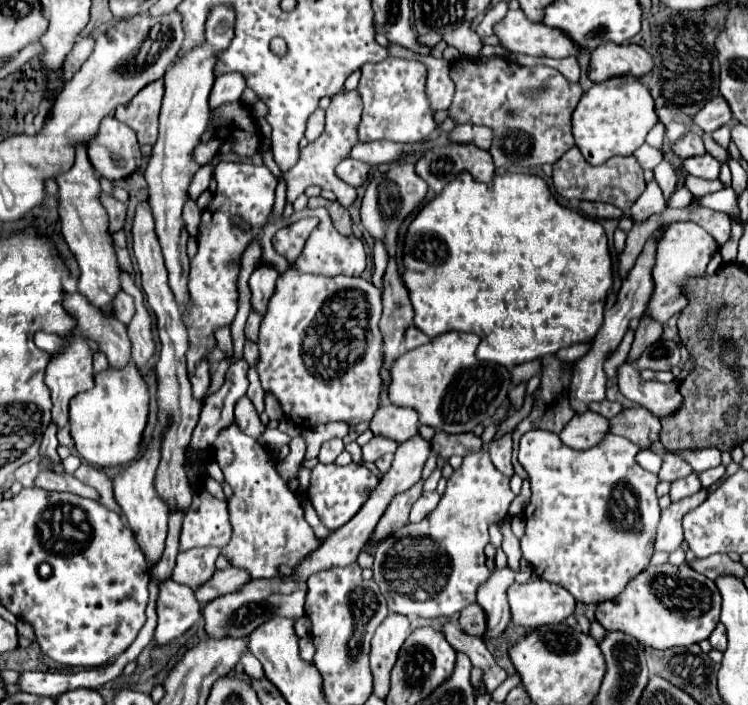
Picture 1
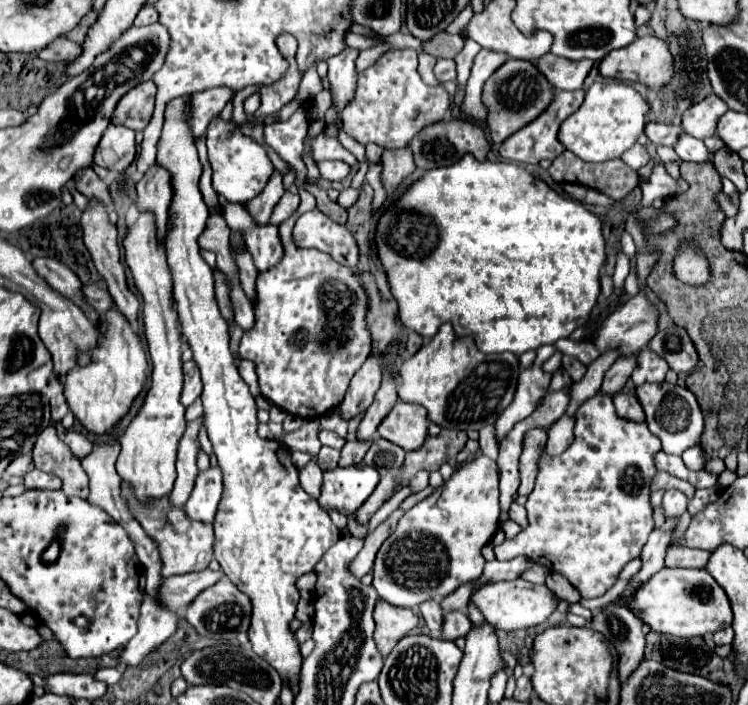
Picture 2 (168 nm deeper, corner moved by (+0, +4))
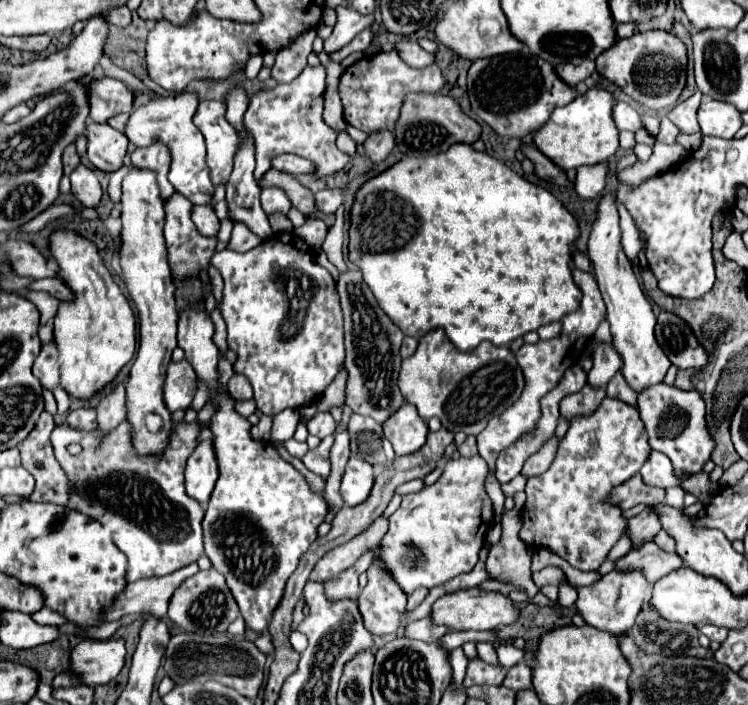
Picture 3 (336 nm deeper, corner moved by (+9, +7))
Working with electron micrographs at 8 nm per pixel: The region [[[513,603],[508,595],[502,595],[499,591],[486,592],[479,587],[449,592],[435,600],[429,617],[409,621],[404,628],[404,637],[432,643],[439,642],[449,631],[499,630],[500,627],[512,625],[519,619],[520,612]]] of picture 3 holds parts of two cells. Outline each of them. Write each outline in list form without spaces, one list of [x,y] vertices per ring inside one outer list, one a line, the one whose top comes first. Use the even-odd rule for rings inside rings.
[[[479,587],[449,592],[437,598],[431,605],[431,623],[446,627],[449,631],[494,631],[500,627],[512,625],[519,619],[520,612],[513,605],[509,596],[502,595],[499,591],[486,592]]]
[[[424,617],[416,621],[409,621],[404,628],[406,639],[419,640],[421,642],[439,642],[449,632],[446,627],[439,627],[431,623],[430,617]]]

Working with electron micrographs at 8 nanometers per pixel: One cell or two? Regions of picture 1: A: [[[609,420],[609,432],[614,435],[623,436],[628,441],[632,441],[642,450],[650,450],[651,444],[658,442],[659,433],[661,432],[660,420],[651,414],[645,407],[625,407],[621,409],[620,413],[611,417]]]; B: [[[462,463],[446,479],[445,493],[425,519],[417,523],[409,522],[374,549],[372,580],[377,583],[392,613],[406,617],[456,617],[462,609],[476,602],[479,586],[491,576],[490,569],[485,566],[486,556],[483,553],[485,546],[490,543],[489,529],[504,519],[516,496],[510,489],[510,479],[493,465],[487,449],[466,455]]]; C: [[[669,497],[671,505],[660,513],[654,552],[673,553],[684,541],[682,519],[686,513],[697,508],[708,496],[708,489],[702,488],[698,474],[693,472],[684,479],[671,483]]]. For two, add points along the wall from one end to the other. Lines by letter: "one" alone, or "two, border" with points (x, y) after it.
A: one
B: one
C: two, border (701, 487), (691, 496), (672, 502)

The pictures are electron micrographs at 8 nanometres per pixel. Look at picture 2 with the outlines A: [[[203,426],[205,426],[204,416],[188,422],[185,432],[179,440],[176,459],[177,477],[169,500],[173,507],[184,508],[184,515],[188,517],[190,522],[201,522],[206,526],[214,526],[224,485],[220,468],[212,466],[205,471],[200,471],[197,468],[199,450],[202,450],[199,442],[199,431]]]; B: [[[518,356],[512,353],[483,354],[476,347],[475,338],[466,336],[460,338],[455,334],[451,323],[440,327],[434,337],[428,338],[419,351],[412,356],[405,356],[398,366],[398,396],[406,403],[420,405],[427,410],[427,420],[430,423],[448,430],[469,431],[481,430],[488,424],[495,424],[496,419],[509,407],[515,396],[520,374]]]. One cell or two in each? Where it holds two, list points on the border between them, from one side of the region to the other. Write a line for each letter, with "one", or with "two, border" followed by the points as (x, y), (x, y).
A: two, border (200, 471), (196, 476), (194, 486), (184, 503), (184, 507)
B: one

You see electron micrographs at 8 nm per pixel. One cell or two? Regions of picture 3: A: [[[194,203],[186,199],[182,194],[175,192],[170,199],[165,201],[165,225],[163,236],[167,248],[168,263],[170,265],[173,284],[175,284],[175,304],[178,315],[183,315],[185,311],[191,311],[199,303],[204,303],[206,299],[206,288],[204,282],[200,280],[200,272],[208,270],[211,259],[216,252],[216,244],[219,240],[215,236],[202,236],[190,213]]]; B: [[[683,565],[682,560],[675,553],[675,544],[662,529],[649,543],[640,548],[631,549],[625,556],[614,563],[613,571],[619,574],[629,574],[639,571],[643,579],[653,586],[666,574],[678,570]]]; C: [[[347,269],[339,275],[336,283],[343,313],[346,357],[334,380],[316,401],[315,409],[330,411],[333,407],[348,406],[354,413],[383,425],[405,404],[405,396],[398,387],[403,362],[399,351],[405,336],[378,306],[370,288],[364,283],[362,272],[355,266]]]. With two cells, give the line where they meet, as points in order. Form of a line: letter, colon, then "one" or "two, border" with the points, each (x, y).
A: one
B: two, border (653, 540), (664, 551), (674, 553)
C: two, border (344, 364), (347, 370), (342, 399), (344, 405)

